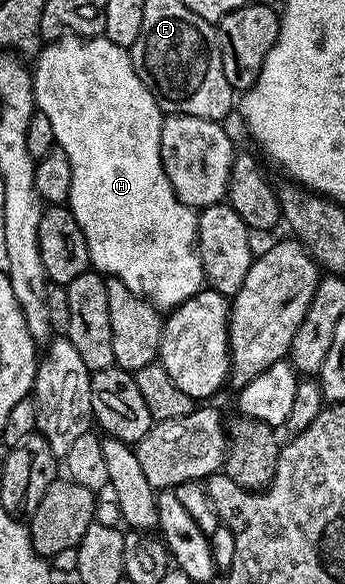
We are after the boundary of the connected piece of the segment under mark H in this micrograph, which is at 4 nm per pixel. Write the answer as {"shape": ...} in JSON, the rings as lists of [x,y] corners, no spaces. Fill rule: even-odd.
{"shape":[[[67,34],[62,40],[48,41],[37,53],[35,63],[31,68],[35,108],[36,111],[47,114],[48,120],[51,121],[51,127],[55,129],[56,147],[61,148],[63,154],[67,154],[67,159],[71,161],[71,194],[67,201],[67,207],[73,213],[75,222],[79,222],[79,230],[83,230],[83,238],[87,238],[90,265],[102,276],[123,282],[123,286],[127,286],[127,290],[148,298],[158,310],[172,310],[179,307],[184,300],[201,291],[206,283],[201,256],[197,252],[198,213],[179,202],[179,198],[163,170],[163,162],[161,161],[163,113],[161,107],[157,105],[157,100],[151,94],[151,90],[135,74],[132,55],[126,49],[115,46],[115,42],[105,39],[104,35],[86,38]]]}

